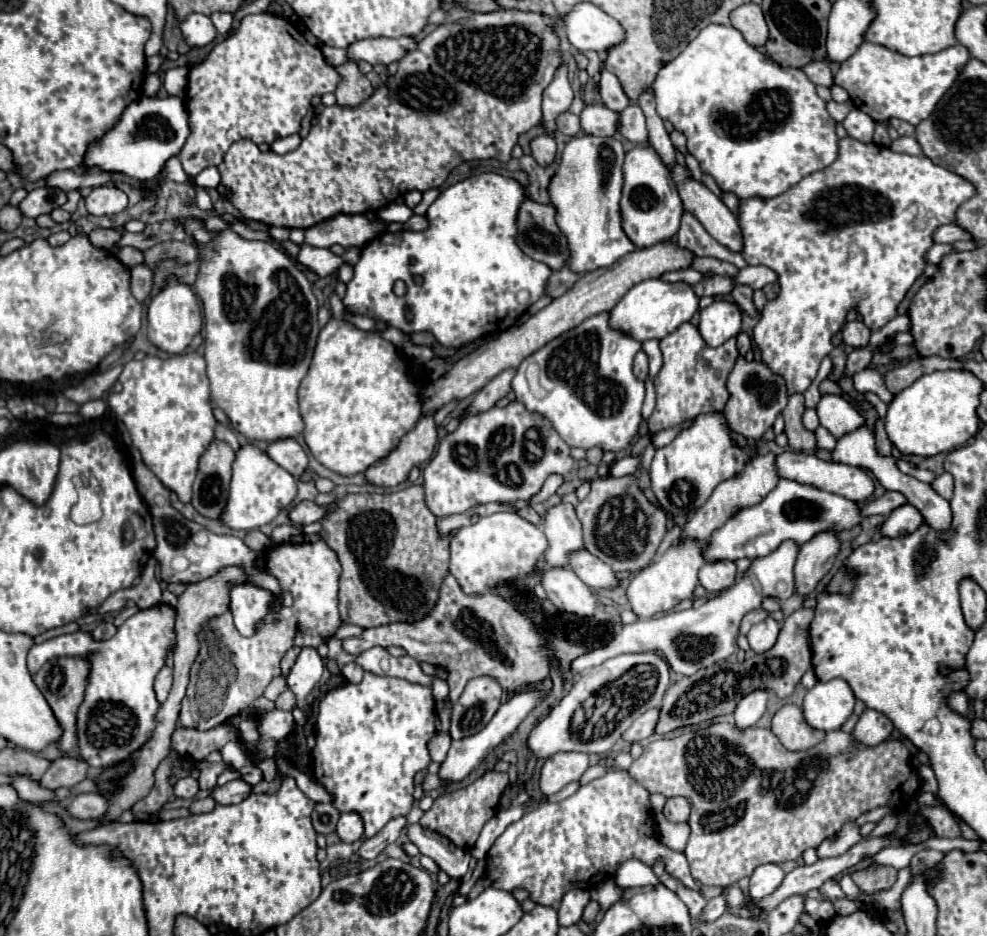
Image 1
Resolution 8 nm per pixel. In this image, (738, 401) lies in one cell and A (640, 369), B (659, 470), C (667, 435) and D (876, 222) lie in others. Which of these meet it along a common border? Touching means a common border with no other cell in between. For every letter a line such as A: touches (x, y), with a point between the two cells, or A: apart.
A: apart
B: touches (726, 421)
C: apart
D: touches (775, 374)

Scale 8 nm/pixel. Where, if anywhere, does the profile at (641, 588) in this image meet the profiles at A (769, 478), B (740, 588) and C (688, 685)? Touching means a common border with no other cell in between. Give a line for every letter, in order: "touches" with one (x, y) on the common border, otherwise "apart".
A: touches (691, 539)
B: touches (656, 614)
C: apart

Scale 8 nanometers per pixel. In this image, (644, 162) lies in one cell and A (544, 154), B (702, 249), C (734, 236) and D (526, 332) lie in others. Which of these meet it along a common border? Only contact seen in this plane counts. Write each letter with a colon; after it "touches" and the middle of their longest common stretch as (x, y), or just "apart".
A: apart
B: touches (679, 225)
C: touches (676, 187)
D: touches (655, 243)

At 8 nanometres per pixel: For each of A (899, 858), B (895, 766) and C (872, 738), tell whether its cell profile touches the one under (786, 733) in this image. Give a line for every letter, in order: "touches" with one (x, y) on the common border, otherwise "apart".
A: apart
B: touches (789, 749)
C: apart

